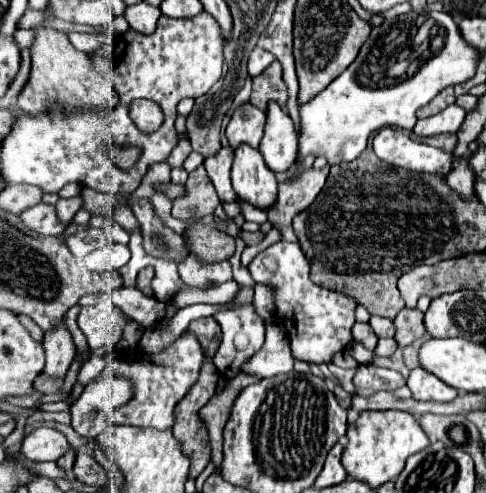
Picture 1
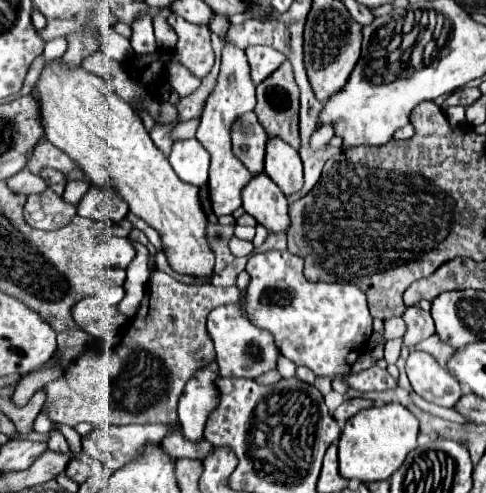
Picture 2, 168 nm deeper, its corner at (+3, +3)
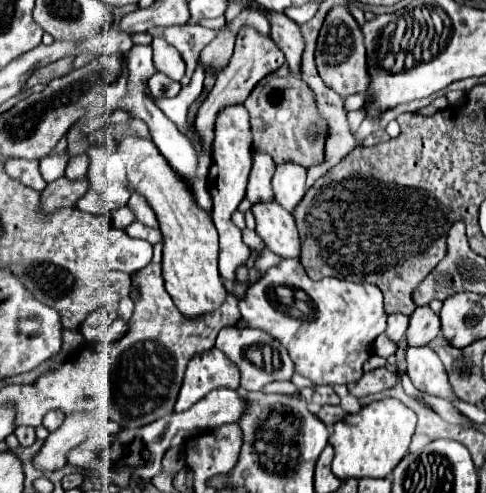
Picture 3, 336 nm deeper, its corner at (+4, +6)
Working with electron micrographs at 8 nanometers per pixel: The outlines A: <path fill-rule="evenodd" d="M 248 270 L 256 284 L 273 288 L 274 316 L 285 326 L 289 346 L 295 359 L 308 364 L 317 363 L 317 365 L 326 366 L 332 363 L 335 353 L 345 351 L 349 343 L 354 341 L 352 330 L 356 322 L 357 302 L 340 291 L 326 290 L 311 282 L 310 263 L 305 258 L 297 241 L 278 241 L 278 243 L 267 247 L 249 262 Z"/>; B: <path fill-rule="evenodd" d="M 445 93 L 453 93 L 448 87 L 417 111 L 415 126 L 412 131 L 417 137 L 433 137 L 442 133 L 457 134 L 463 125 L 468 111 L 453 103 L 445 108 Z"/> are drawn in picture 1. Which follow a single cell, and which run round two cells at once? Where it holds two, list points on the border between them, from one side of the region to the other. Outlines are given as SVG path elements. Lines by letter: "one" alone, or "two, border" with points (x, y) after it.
A: one
B: two, border (445, 109), (430, 116), (418, 118)

